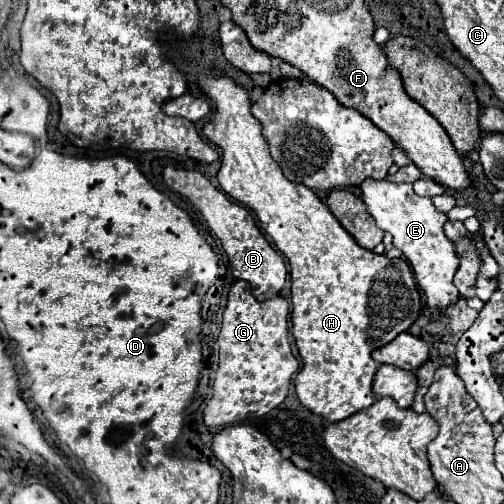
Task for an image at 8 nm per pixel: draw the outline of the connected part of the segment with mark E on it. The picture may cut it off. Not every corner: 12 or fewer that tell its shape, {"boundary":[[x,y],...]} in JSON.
{"boundary":[[365,179],[363,201],[429,307],[457,301],[447,215],[411,183]]}

